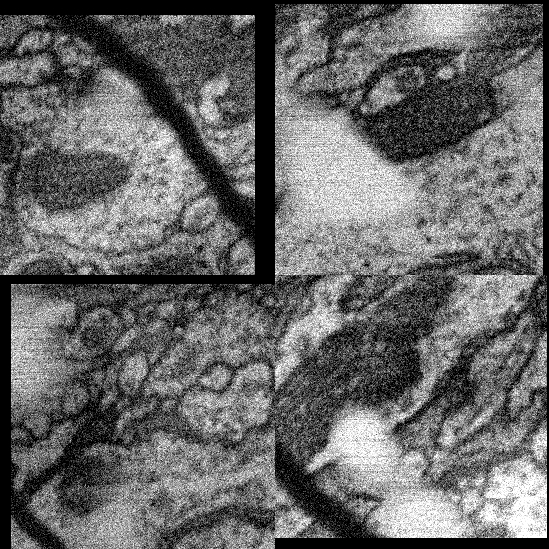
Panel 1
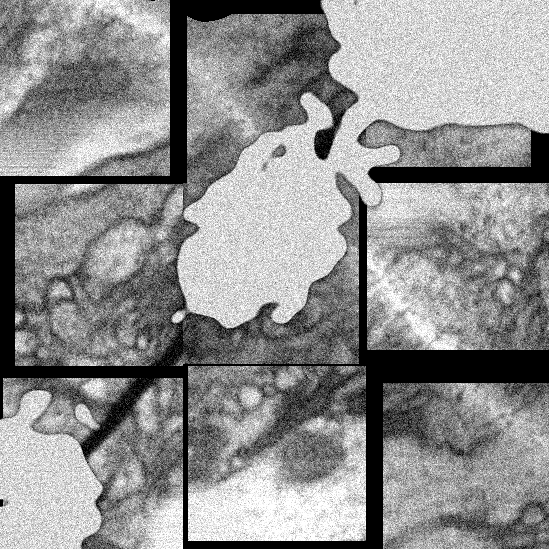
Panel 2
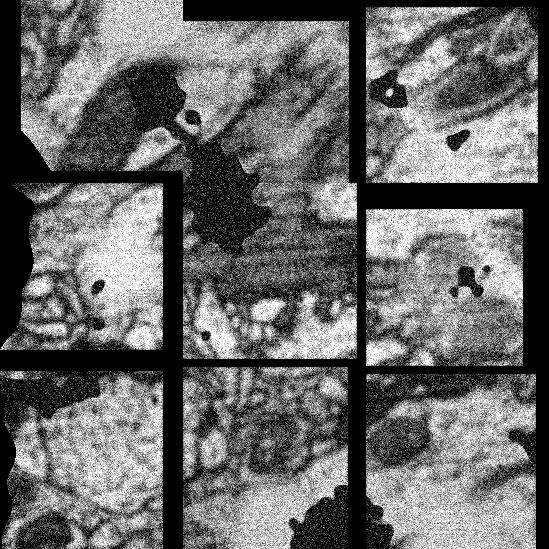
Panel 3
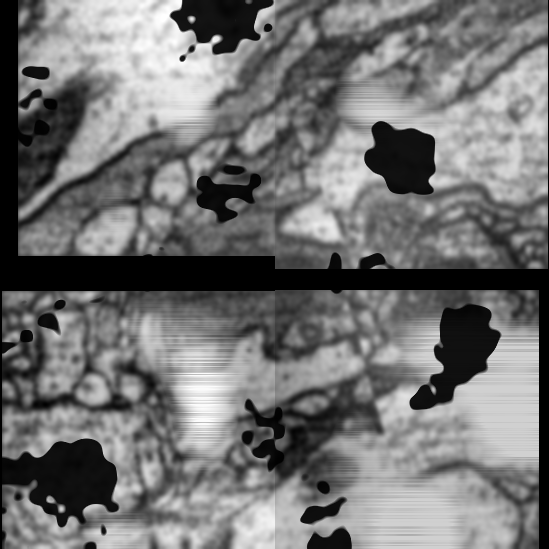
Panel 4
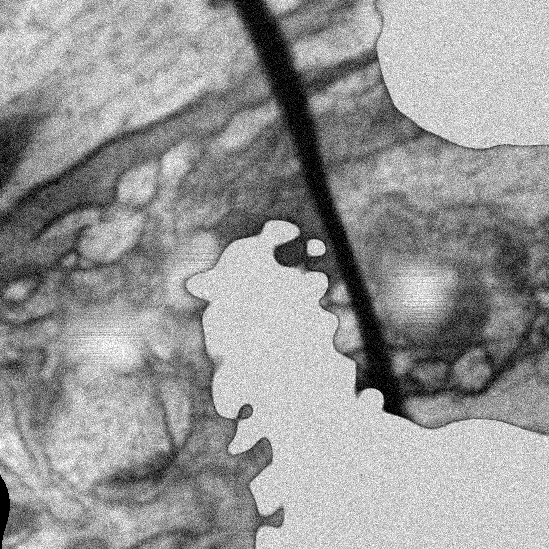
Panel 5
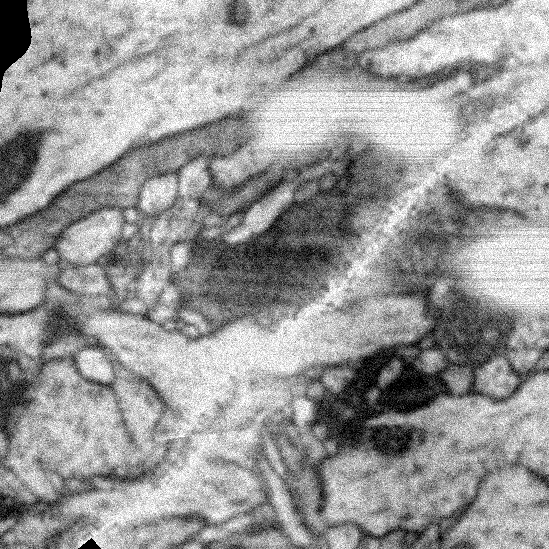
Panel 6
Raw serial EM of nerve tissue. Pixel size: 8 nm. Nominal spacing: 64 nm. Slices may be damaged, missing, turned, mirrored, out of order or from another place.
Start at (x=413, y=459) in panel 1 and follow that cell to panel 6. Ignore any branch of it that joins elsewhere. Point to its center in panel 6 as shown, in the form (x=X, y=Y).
(x=160, y=193)

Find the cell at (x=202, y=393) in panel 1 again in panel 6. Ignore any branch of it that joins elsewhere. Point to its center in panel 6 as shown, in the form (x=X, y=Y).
(x=496, y=379)

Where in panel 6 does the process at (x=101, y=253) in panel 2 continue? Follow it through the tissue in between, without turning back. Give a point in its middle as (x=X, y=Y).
(x=86, y=240)

